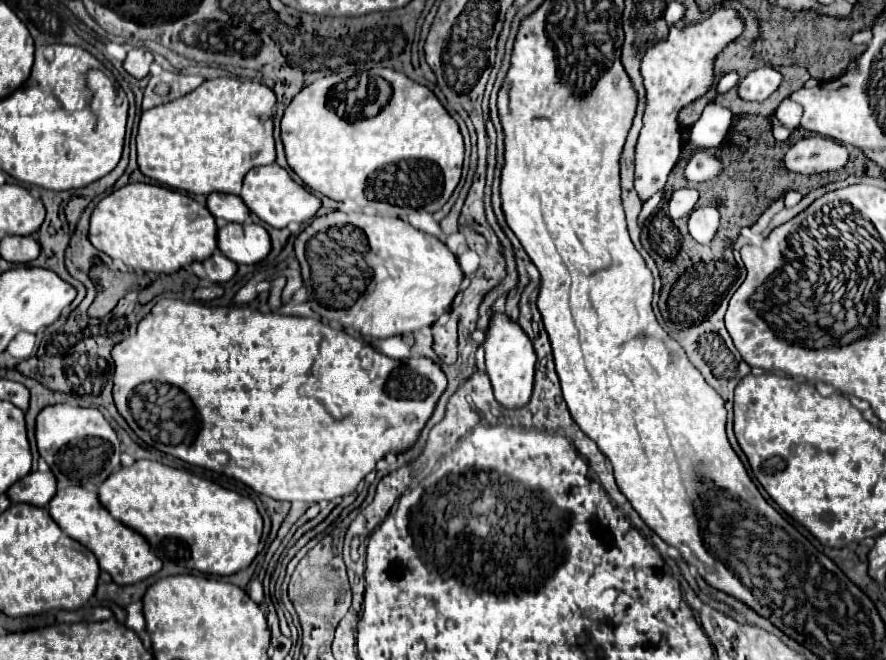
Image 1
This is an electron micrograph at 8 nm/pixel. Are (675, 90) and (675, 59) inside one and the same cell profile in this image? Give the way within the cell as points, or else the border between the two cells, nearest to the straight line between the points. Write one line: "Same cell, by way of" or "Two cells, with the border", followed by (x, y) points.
Same cell, by way of (680, 74)

